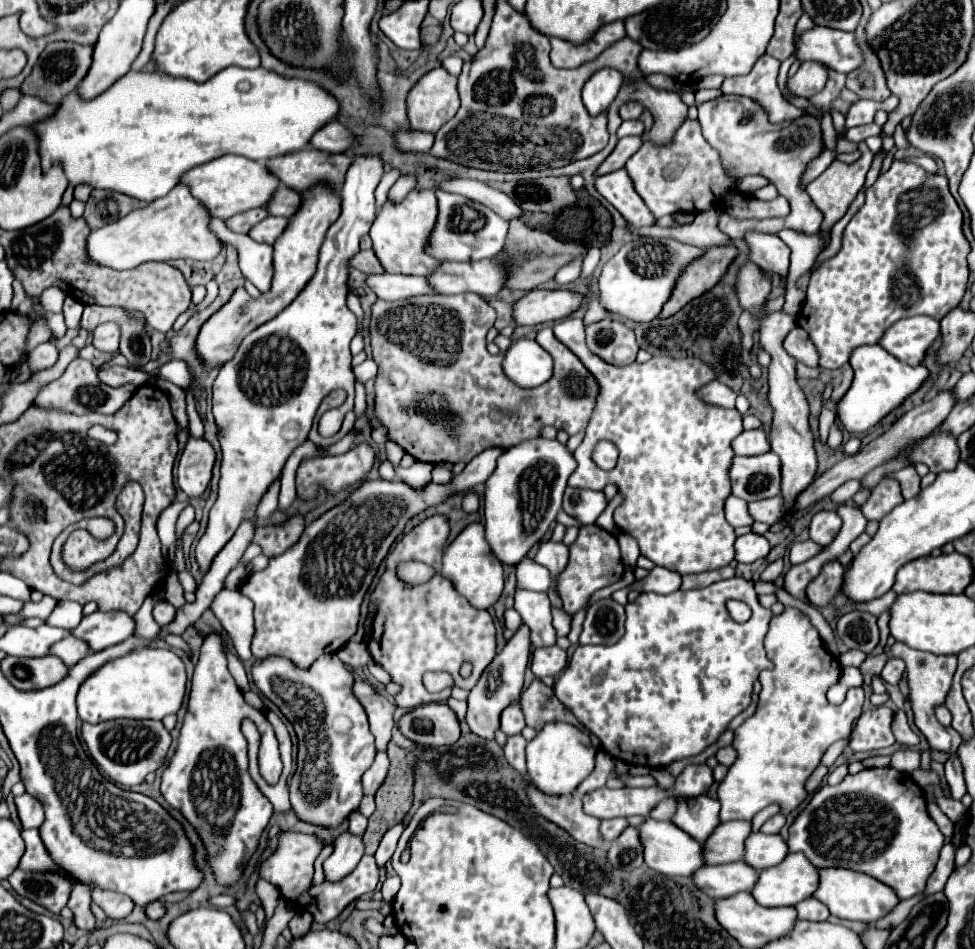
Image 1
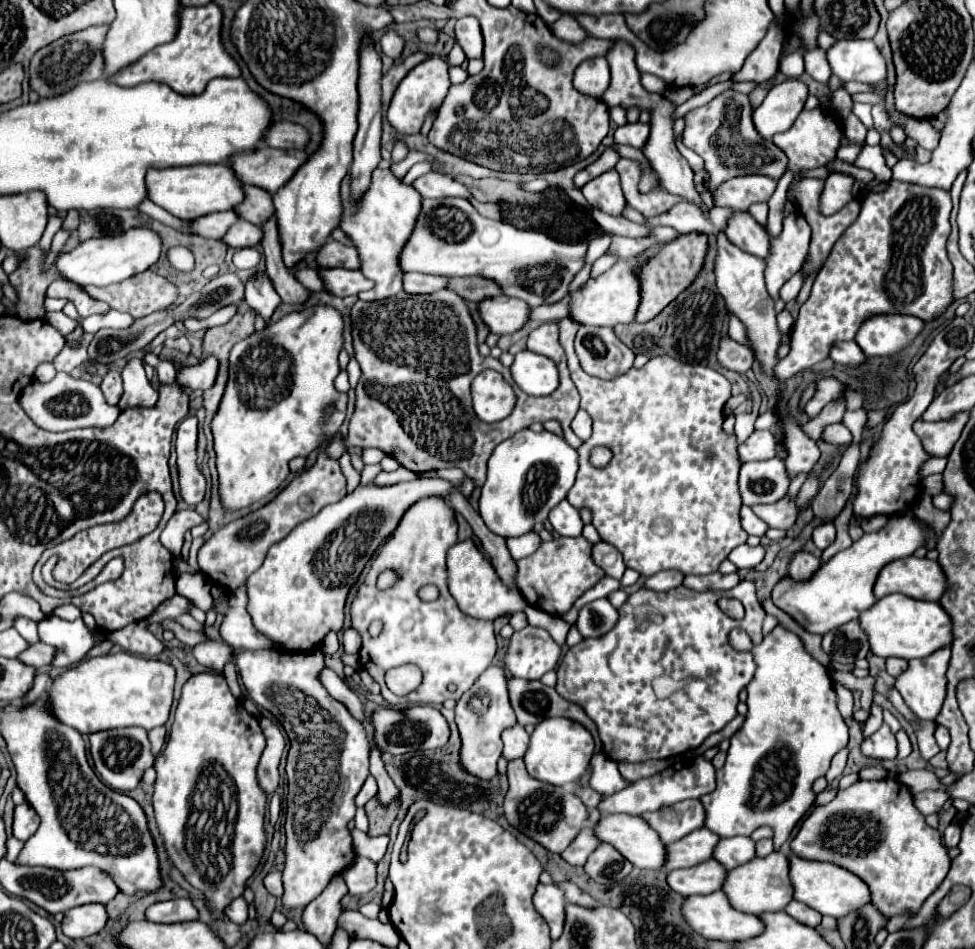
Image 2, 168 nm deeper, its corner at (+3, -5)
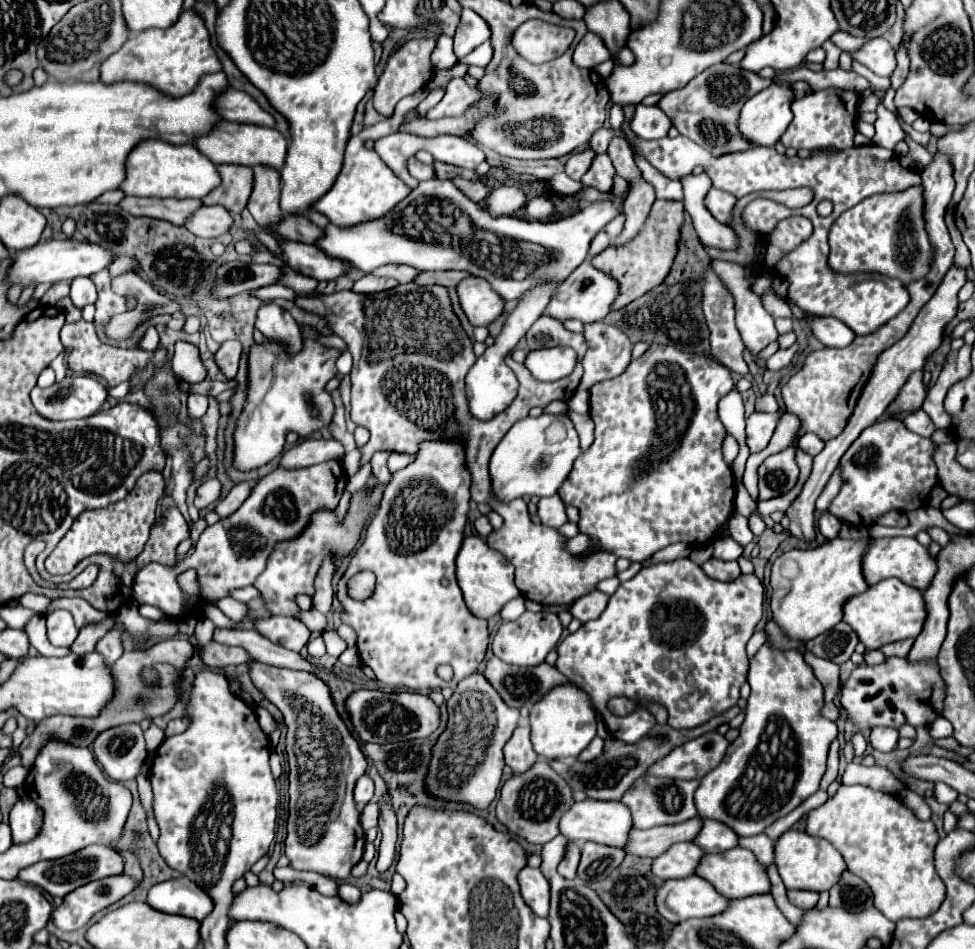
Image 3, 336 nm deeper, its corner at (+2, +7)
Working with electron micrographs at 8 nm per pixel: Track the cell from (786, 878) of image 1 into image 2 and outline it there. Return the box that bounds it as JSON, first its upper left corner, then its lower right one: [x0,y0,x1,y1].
[724,851,794,915]

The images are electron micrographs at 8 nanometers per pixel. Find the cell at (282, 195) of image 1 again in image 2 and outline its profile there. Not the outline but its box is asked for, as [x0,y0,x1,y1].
[234,185,274,225]

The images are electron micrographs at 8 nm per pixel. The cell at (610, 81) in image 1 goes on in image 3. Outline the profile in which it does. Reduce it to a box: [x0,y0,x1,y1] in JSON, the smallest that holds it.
[573,33,611,69]

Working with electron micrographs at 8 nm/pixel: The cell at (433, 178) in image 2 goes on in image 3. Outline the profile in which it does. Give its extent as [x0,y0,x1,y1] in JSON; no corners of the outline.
[407,157,435,181]

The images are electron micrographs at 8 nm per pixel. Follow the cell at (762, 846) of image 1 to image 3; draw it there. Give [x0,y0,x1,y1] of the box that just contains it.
[695,819,737,853]

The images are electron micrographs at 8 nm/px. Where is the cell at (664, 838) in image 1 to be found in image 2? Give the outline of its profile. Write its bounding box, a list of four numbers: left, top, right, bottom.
[594,813,666,871]

